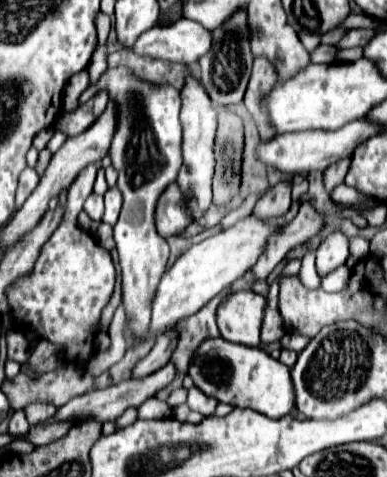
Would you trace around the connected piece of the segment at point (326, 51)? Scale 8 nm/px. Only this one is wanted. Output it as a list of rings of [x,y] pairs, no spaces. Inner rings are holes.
[[[319,45],[311,53],[311,63],[333,63],[337,57],[337,47],[335,45]]]

